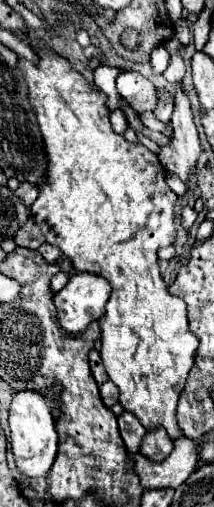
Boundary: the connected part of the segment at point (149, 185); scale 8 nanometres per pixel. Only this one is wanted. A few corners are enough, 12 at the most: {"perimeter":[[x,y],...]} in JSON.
{"perimeter":[[30,40],[48,244],[112,286],[102,364],[146,428],[198,338],[156,252],[178,196],[108,96]]}

